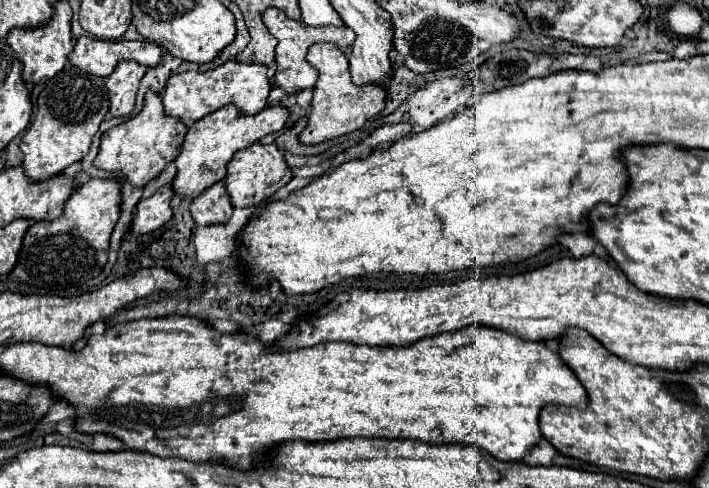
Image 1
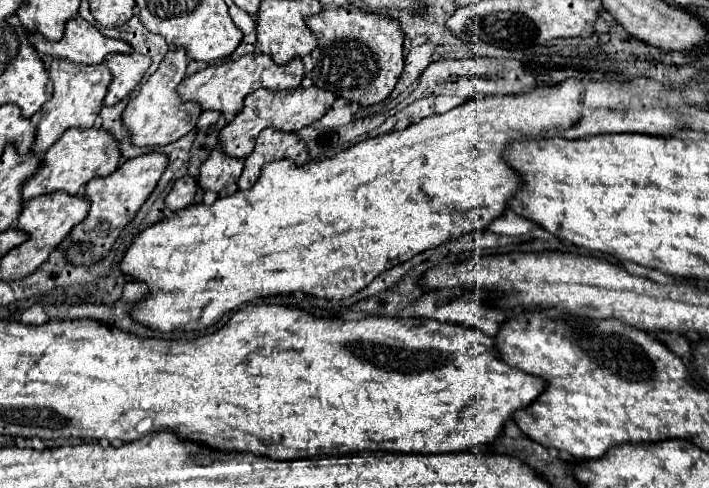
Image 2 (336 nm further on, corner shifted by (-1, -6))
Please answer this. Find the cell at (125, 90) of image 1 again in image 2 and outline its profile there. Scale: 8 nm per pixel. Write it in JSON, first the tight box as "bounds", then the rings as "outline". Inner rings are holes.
{"bounds":[105,53,151,105],"outline":[[[111,53],[105,59],[105,67],[111,71],[113,81],[105,95],[105,105],[115,105],[125,99],[143,79],[145,71],[151,65],[151,57],[141,53]]]}

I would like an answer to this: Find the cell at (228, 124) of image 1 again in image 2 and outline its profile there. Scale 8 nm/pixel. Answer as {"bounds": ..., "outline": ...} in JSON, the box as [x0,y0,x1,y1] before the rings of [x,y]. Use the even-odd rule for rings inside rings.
{"bounds":[219,87,335,159],"outline":[[[297,87],[291,91],[271,91],[271,89],[257,89],[251,95],[247,95],[245,99],[245,107],[241,113],[237,113],[237,117],[219,133],[219,143],[221,149],[231,155],[231,157],[241,157],[245,159],[253,147],[255,147],[255,139],[257,135],[267,129],[279,129],[279,131],[297,131],[301,127],[311,125],[313,121],[319,121],[335,103],[335,95],[327,89],[319,89],[319,87]]]}

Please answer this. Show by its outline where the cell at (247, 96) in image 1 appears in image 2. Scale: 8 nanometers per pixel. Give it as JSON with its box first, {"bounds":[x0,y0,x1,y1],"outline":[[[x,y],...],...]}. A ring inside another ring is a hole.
{"bounds":[179,53,305,117],"outline":[[[251,53],[243,55],[239,59],[229,59],[221,61],[215,65],[207,65],[205,69],[185,77],[179,85],[179,95],[183,101],[197,101],[201,109],[215,109],[225,113],[227,117],[237,115],[243,107],[243,99],[247,93],[265,87],[273,91],[283,91],[283,89],[295,89],[301,85],[301,79],[305,75],[305,65],[301,59],[291,59],[291,63],[277,65],[271,55],[263,53]]]}

